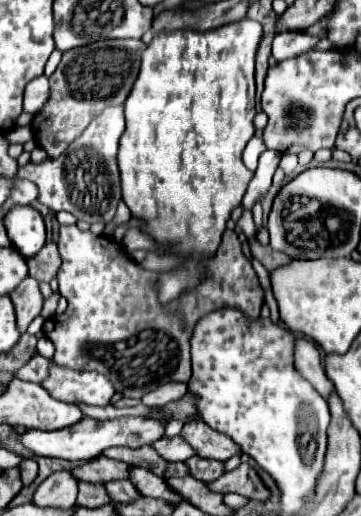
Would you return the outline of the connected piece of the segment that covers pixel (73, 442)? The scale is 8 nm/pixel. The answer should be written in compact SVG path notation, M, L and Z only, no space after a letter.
M124 416L116 420L94 420L94 418L82 418L74 426L68 426L64 430L26 430L20 434L20 444L28 448L34 456L48 456L48 458L62 458L62 460L94 460L102 454L102 450L110 446L128 446L128 448L140 448L146 444L152 444L154 440L162 438L164 424L158 420L146 420L144 416Z

